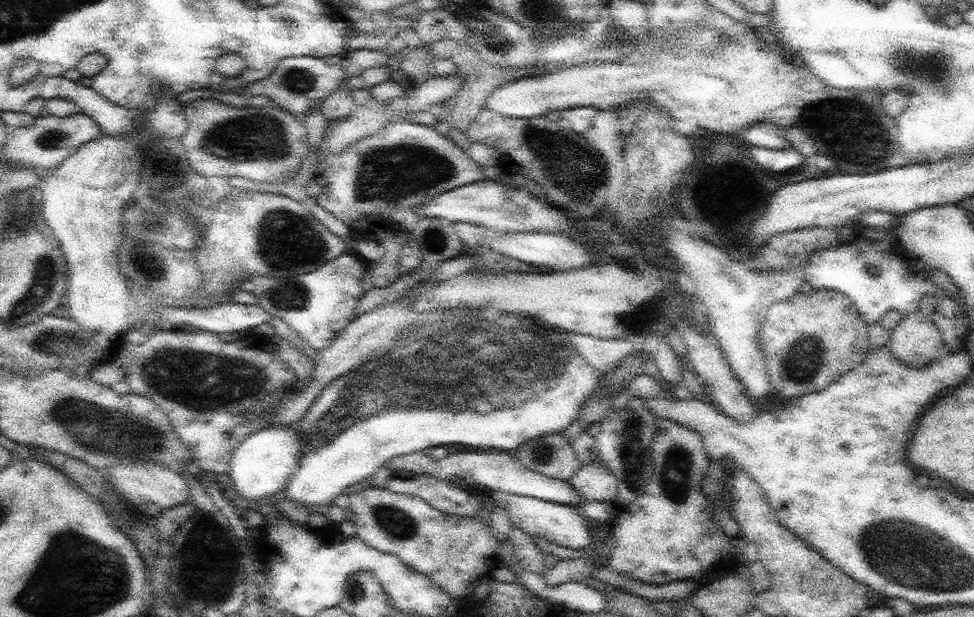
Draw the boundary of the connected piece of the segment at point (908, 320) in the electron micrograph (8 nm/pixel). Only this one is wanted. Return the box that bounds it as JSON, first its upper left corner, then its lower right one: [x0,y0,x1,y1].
[887,310,941,368]

